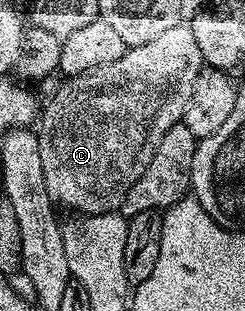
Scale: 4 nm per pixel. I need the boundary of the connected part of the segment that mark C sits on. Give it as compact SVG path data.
M182 24L181 26L173 26L173 30L165 30L165 34L145 42L145 46L128 48L125 54L121 54L121 58L117 58L117 62L109 62L106 66L97 66L97 70L89 70L80 76L64 79L62 81L64 84L52 94L51 101L45 104L42 109L41 123L37 128L41 167L45 169L45 190L49 190L51 203L60 209L75 208L71 210L78 210L88 216L96 216L106 212L119 212L129 194L129 190L133 186L133 182L137 182L137 178L141 178L141 174L145 174L145 166L149 166L149 161L152 160L161 138L165 138L165 133L174 124L182 121L185 110L193 98L193 86L197 86L197 74L204 66L203 55L197 47L197 38L193 38L191 25Z

